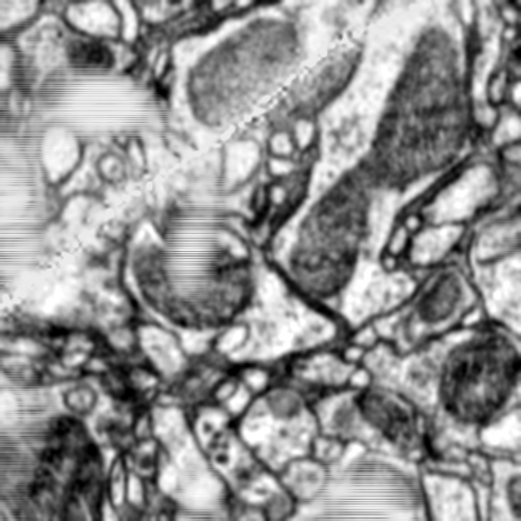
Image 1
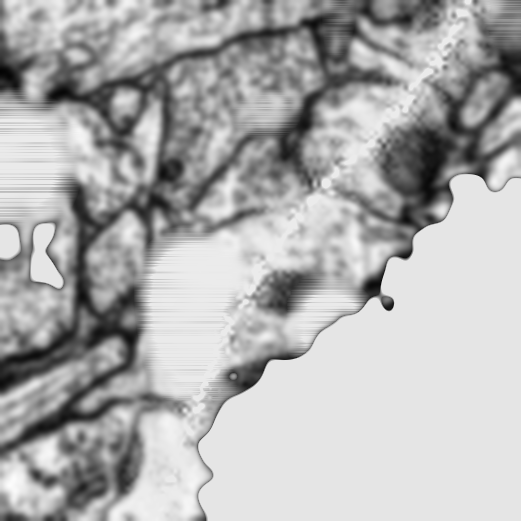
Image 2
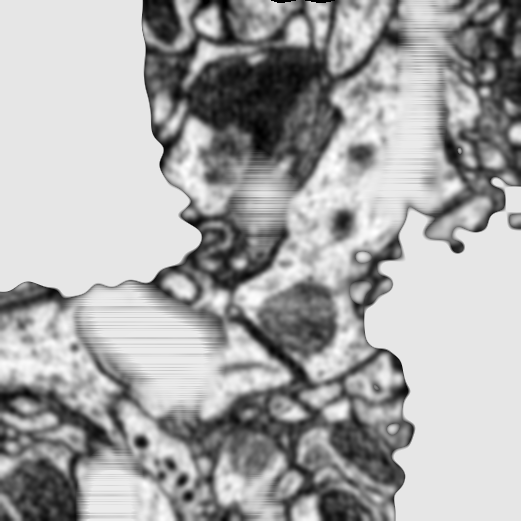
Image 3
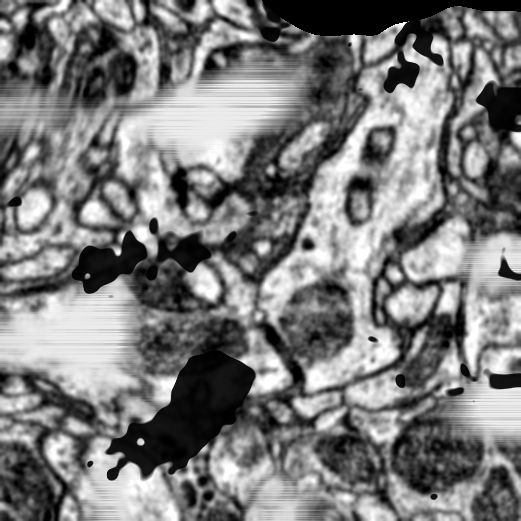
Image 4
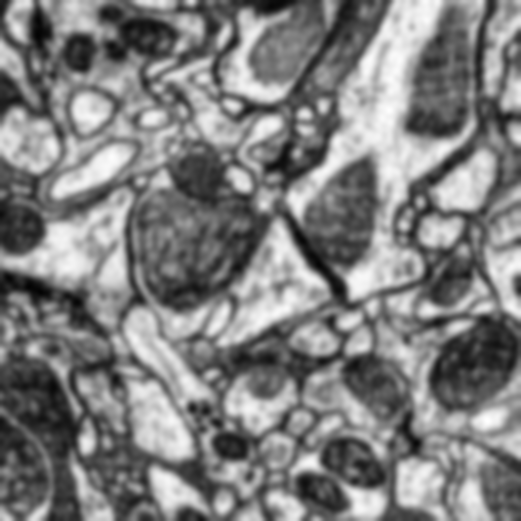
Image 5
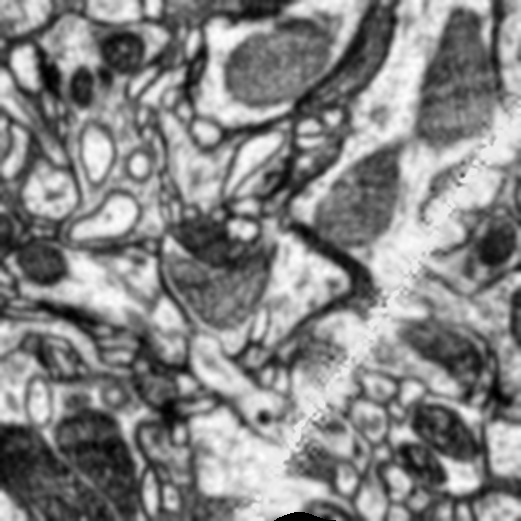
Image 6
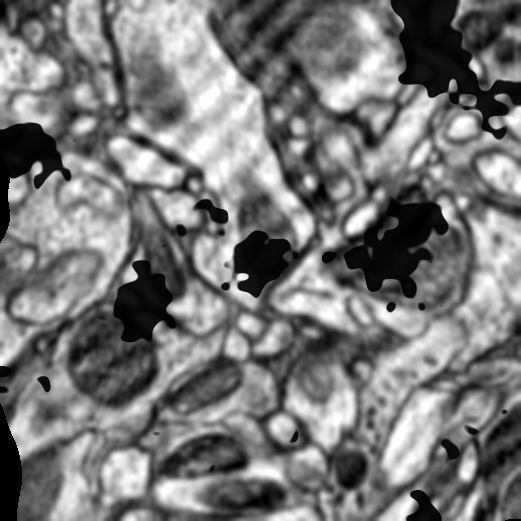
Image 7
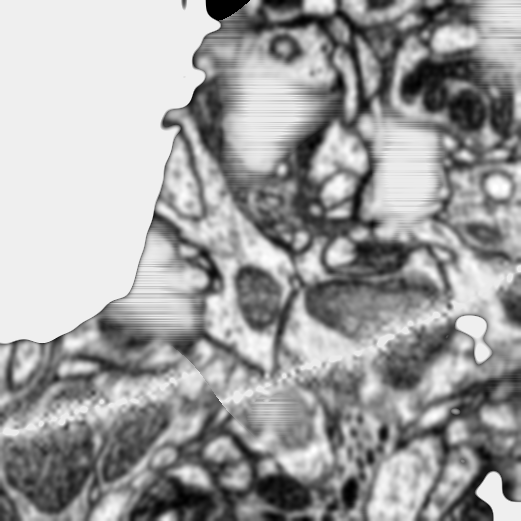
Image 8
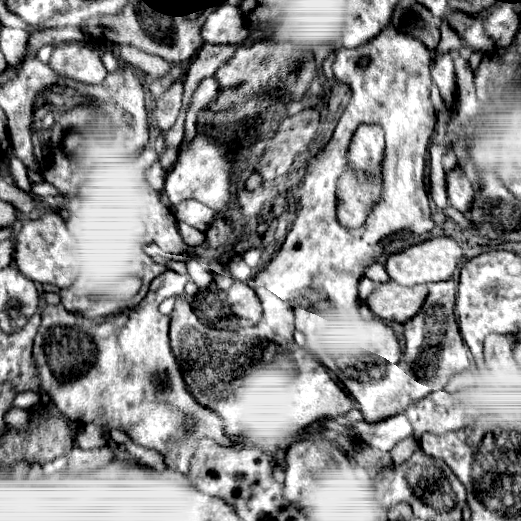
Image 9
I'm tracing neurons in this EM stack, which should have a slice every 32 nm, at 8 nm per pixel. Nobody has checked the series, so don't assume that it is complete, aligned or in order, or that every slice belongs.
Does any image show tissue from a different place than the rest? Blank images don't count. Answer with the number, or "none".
2

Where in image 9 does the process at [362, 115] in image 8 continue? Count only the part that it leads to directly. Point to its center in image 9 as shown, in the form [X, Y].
[171, 157]

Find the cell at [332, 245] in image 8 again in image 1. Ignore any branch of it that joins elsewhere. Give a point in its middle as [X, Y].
[227, 241]

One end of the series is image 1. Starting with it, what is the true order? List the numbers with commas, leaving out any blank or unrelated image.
1, 6, 5, 7, 3, 4, 9, 8

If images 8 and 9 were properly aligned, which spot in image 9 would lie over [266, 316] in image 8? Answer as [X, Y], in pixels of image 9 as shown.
[359, 375]

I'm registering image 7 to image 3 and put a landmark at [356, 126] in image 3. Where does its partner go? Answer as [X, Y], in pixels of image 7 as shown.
[195, 34]

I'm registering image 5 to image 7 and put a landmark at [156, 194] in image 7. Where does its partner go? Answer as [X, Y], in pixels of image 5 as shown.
[456, 220]

